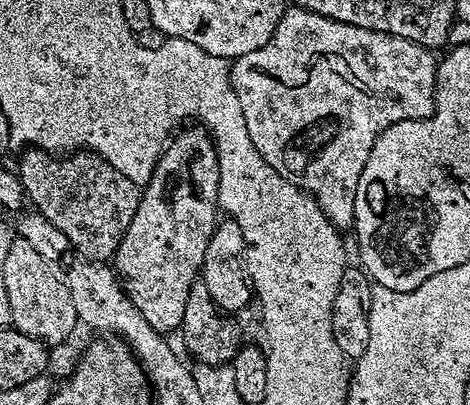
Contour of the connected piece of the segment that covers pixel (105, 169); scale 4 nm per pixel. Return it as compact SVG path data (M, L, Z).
M31 146L25 147L21 152L24 153L20 156L18 175L27 203L35 211L43 214L54 226L58 226L62 234L66 234L73 252L79 252L85 260L93 262L111 261L130 222L134 222L134 214L138 214L138 202L142 195L141 185L130 182L130 178L126 178L122 170L114 170L110 162L87 150L77 150L67 158L57 158L51 152L44 152L41 148Z

